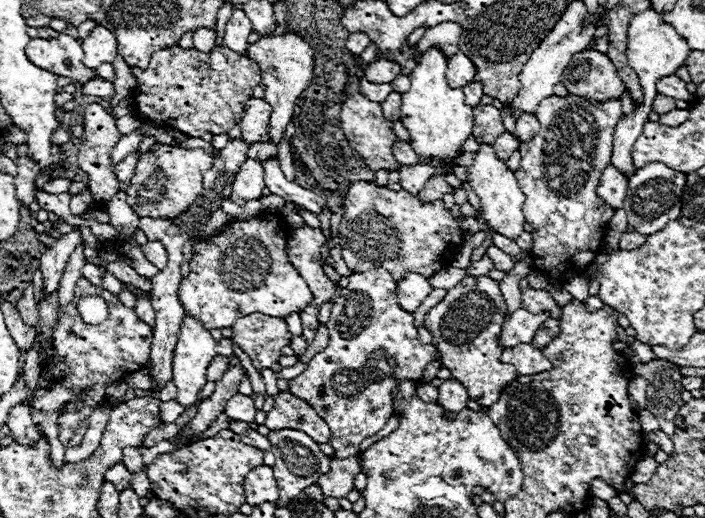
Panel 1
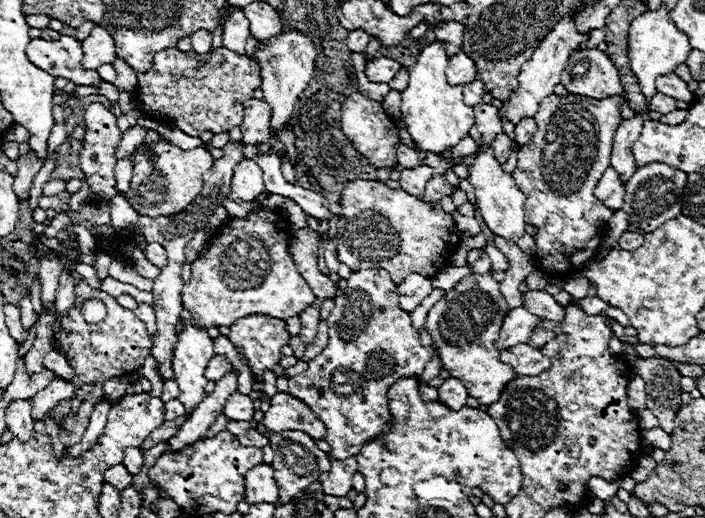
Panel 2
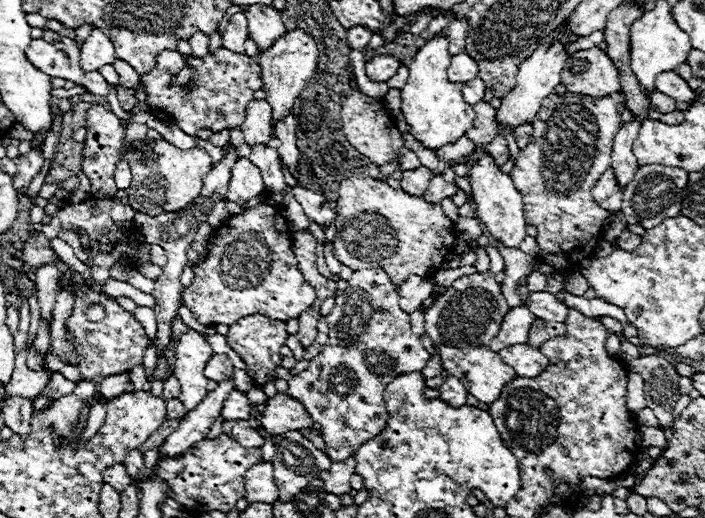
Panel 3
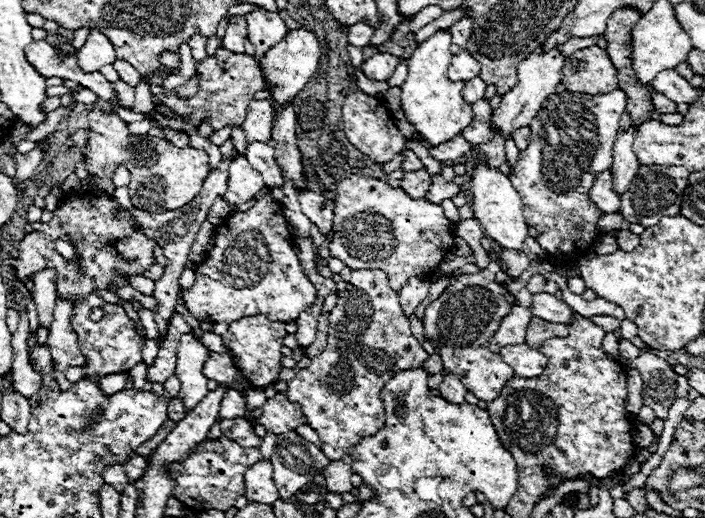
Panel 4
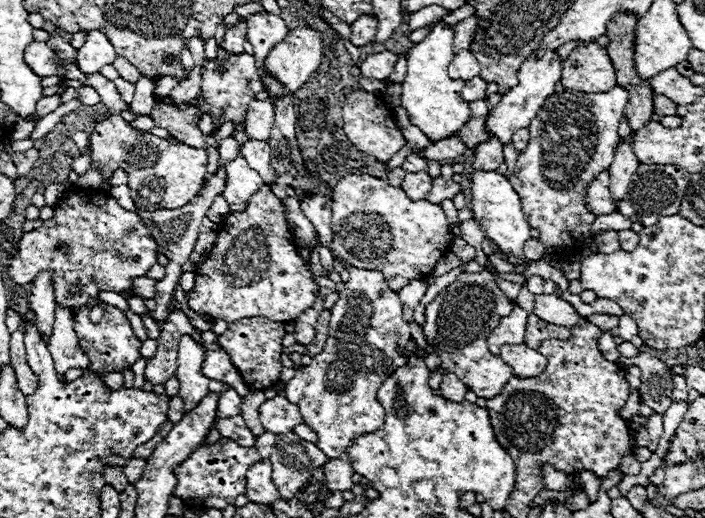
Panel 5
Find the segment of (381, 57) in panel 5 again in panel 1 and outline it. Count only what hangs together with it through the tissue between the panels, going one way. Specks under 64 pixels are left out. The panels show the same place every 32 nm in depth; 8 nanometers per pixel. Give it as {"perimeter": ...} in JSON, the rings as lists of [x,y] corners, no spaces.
{"perimeter":[[[378,58],[366,68],[366,80],[372,84],[390,84],[398,74],[400,74],[400,66],[386,58]]]}

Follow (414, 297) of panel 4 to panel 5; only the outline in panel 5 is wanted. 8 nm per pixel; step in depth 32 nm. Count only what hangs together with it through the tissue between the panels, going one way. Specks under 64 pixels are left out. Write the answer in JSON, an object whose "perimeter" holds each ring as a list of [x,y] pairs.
{"perimeter":[[[412,278],[400,292],[400,302],[402,302],[402,312],[404,312],[404,320],[410,322],[412,320],[412,314],[414,314],[414,308],[420,304],[420,300],[424,298],[428,290],[428,284],[424,280],[418,280],[418,278]]]}

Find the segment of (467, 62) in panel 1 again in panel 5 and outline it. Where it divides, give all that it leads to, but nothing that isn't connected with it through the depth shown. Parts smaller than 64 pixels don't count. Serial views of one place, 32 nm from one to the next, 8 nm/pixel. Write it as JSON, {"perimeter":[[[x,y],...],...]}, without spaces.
{"perimeter":[[[462,50],[454,54],[448,66],[448,76],[452,76],[452,80],[472,80],[474,76],[480,76],[480,62],[470,50]]]}

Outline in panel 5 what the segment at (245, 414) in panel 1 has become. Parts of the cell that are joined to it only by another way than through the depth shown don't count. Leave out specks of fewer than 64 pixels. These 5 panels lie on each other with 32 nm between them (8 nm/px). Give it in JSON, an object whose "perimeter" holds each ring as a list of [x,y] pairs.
{"perimeter":[[[226,390],[220,396],[218,402],[218,418],[232,418],[232,416],[240,416],[242,414],[242,396],[238,396],[236,390]]]}

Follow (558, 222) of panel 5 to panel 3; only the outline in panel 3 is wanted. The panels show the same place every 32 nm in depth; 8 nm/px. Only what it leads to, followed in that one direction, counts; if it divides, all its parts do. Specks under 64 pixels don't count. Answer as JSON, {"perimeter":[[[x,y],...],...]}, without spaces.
{"perimeter":[[[570,92],[562,96],[552,94],[540,106],[536,120],[532,120],[534,132],[530,144],[518,152],[516,166],[510,176],[524,196],[524,216],[528,224],[538,230],[536,242],[540,248],[540,262],[552,266],[556,272],[578,272],[580,262],[594,254],[600,236],[604,236],[602,224],[610,216],[610,212],[596,204],[596,200],[592,198],[592,188],[602,172],[608,170],[612,164],[612,140],[616,136],[616,130],[620,128],[620,112],[624,108],[624,102],[626,100],[622,92],[614,92],[604,98]]]}

